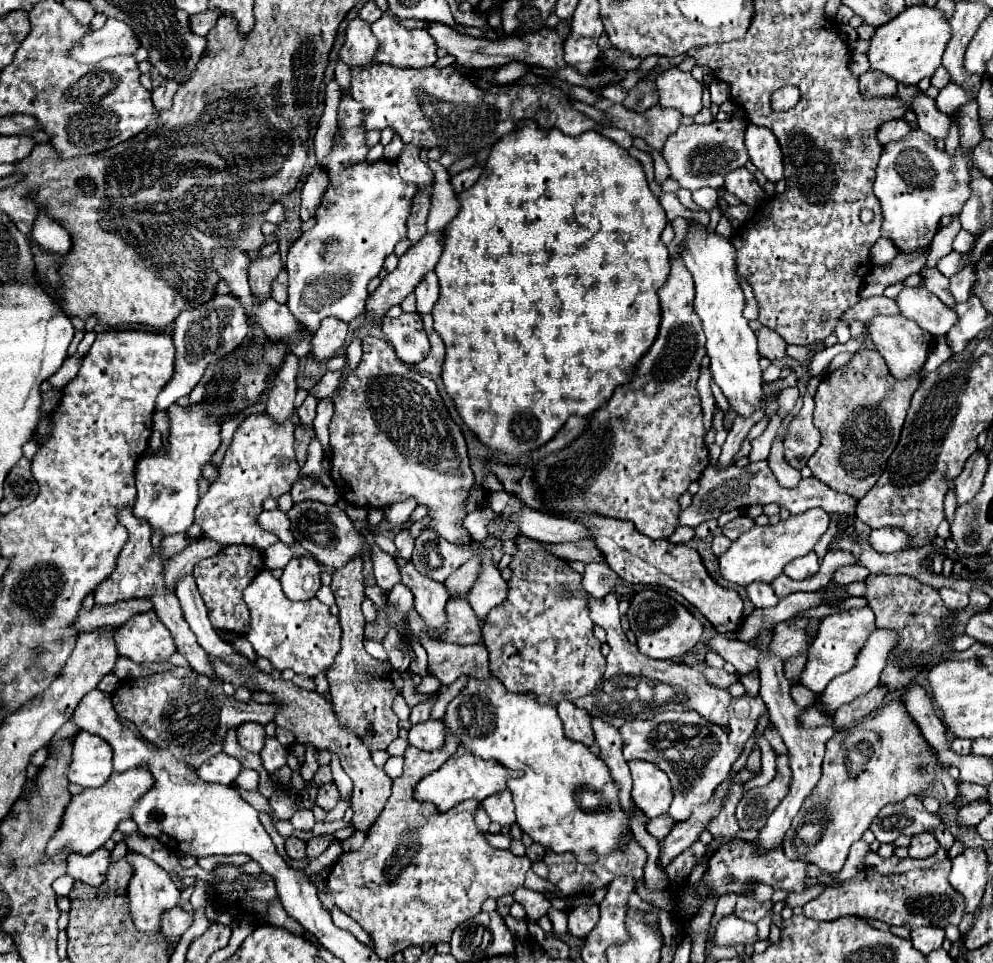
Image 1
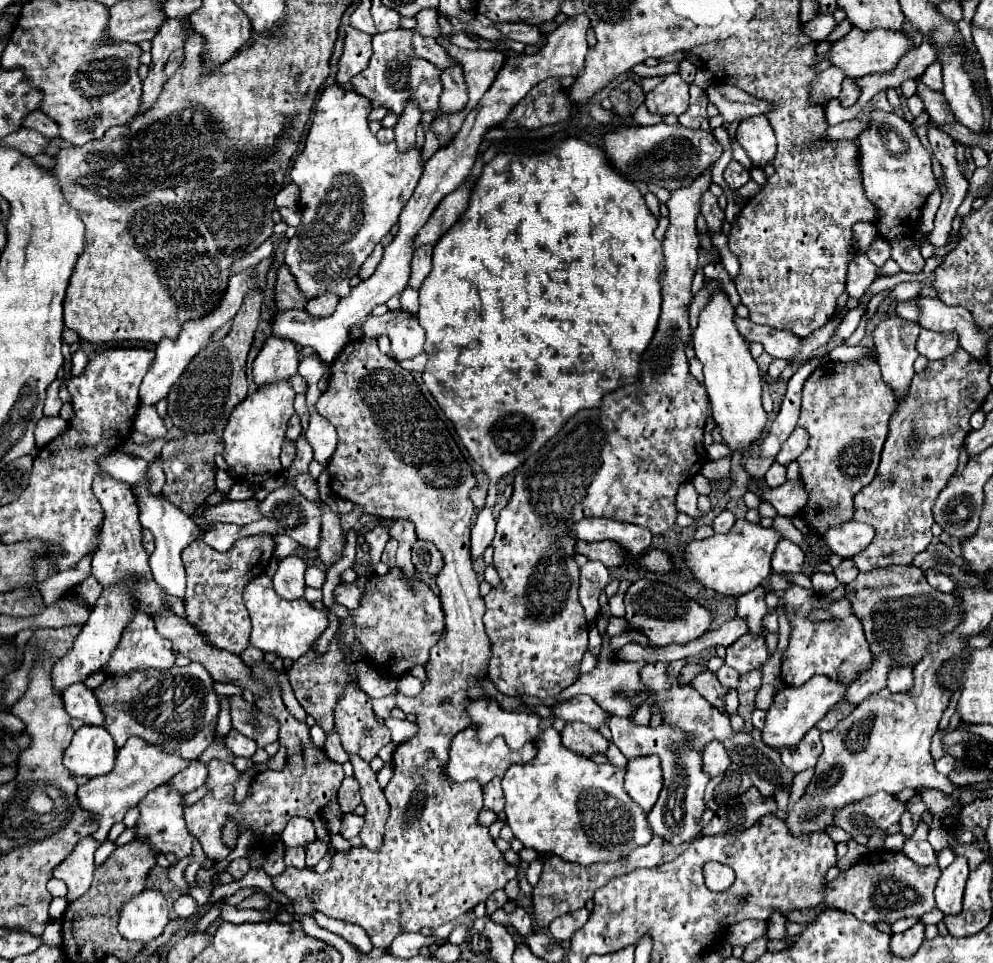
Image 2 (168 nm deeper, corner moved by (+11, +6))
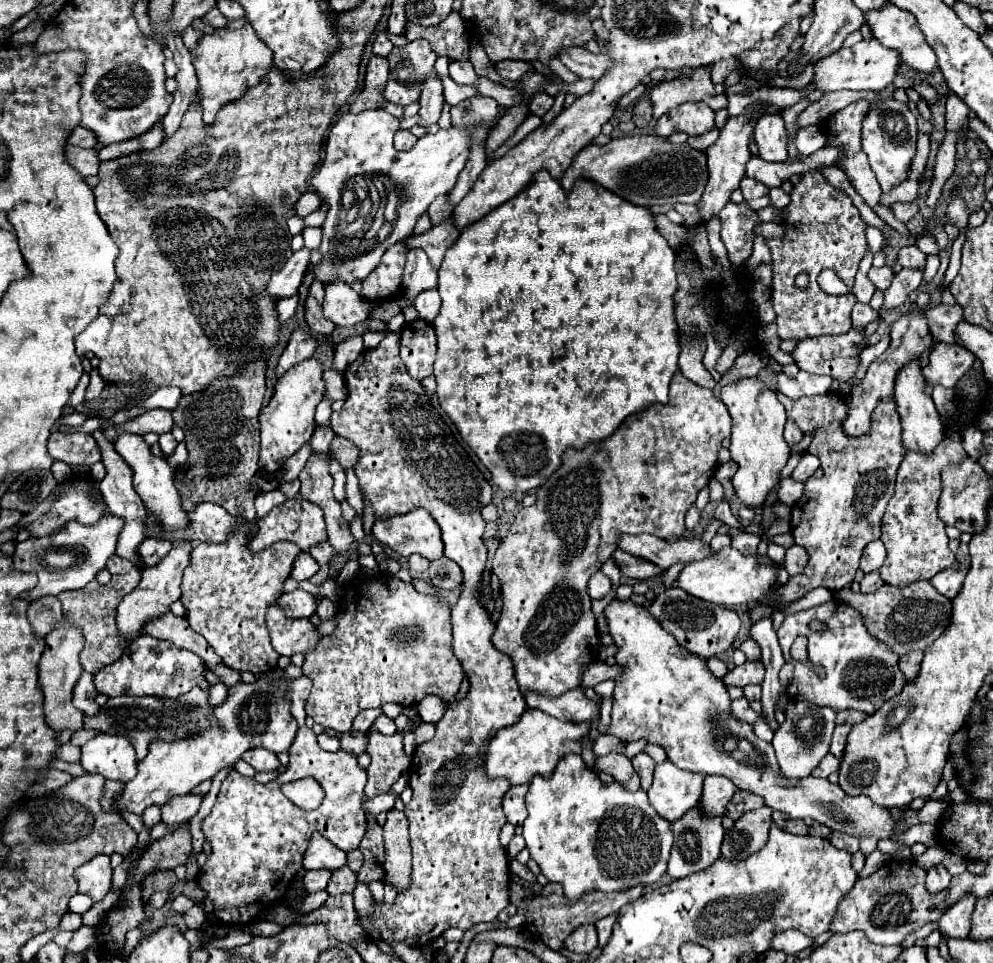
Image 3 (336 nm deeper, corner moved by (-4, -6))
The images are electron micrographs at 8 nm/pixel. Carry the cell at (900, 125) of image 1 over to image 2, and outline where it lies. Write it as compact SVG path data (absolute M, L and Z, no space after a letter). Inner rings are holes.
M850 120L850 122L842 122L842 124L836 124L836 126L830 126L826 130L826 136L830 138L842 138L842 140L856 140L864 126L868 126L868 122L862 122L862 120Z

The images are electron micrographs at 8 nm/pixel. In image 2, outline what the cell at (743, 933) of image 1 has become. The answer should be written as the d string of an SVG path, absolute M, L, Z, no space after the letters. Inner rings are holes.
M744 920L738 922L736 926L730 926L730 944L732 946L746 946L758 936L766 932L766 922L764 920Z

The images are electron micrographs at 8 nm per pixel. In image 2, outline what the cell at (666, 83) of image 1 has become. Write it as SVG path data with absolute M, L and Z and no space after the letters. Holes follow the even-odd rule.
M668 74L662 82L646 94L646 108L654 114L676 114L680 116L688 108L688 84L680 74Z

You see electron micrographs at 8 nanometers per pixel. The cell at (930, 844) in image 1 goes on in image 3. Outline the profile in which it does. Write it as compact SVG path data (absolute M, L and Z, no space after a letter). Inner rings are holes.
M939 864L939 866L931 868L931 870L927 872L927 880L925 880L927 892L929 892L929 894L937 894L937 892L947 890L949 880L951 880L951 874L945 870L945 866L943 866L943 864Z

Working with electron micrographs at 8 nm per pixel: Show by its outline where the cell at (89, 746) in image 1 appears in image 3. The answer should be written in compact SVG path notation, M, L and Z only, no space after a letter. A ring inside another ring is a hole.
M97 734L81 748L81 764L89 774L101 774L107 780L129 782L137 774L135 748L127 738L115 734Z

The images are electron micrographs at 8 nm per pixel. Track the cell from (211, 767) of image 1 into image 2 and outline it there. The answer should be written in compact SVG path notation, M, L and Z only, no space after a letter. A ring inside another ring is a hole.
M192 760L180 774L176 774L170 782L176 790L180 792L192 792L200 786L204 786L208 780L208 764L200 762L200 760Z

